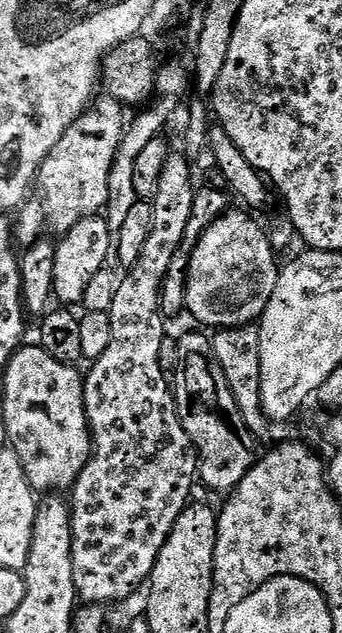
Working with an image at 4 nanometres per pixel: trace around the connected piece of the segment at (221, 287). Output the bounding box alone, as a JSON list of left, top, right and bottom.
[184,209,280,330]

